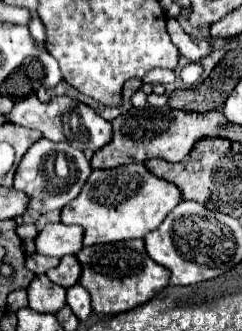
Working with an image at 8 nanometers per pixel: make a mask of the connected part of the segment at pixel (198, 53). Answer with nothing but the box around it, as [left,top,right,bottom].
[167,17,211,61]

